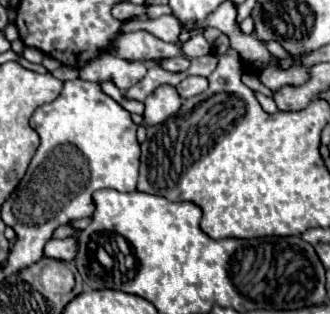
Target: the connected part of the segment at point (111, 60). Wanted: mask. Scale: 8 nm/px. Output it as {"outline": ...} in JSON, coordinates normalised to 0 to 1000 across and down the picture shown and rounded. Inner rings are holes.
{"outline":[[[333,166],[303,172],[303,185],[285,185],[267,197],[267,210],[242,217],[242,248],[267,261],[309,268],[321,255],[339,255],[370,293],[424,261],[442,236],[442,210],[430,197],[388,197],[370,191]]]}

